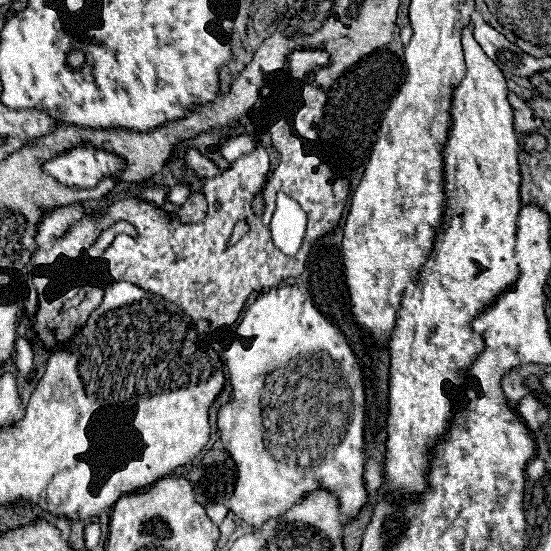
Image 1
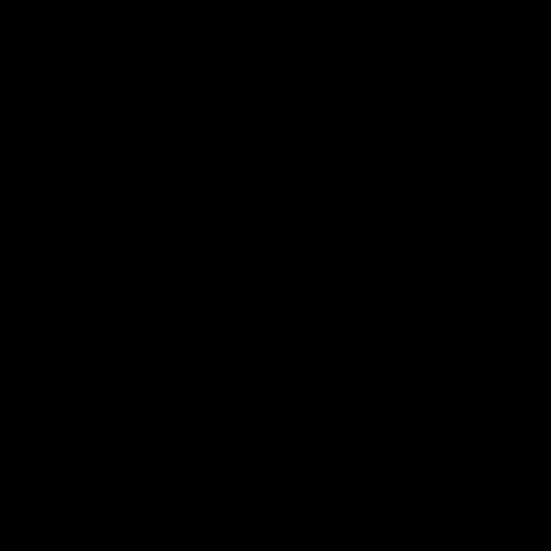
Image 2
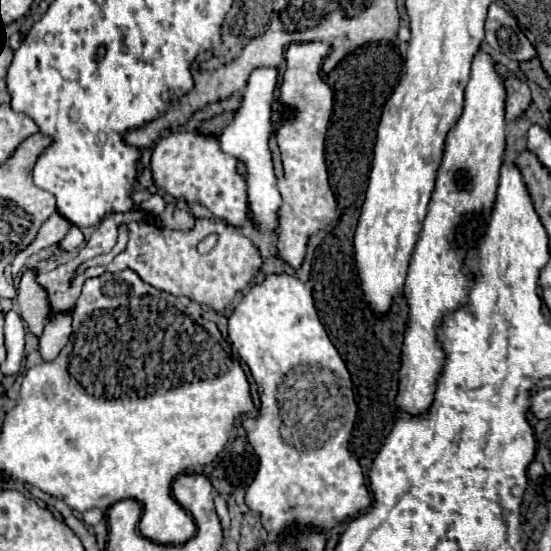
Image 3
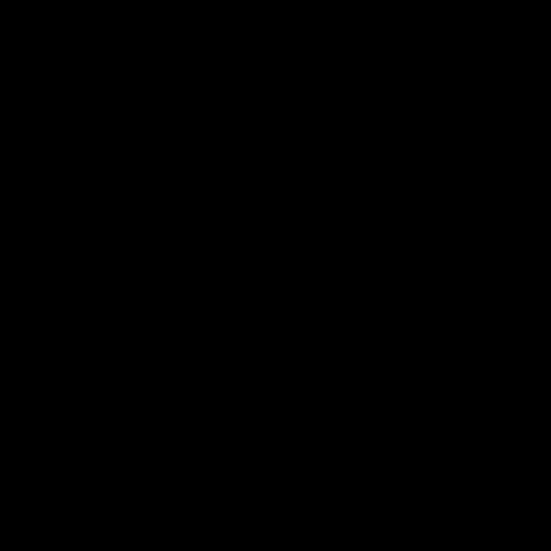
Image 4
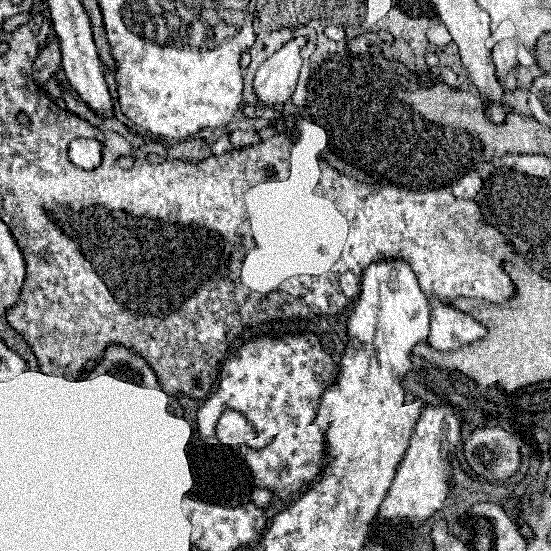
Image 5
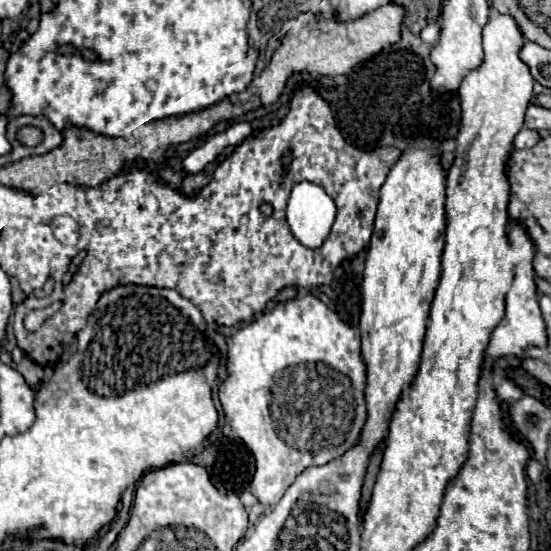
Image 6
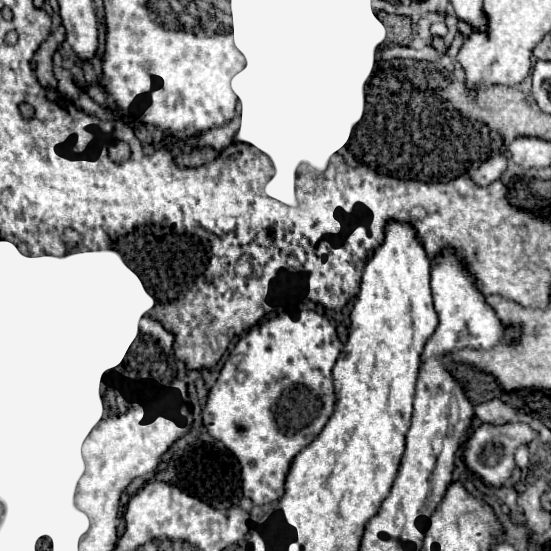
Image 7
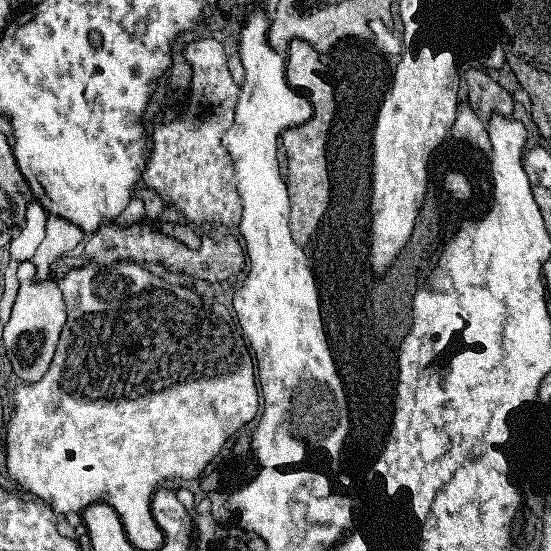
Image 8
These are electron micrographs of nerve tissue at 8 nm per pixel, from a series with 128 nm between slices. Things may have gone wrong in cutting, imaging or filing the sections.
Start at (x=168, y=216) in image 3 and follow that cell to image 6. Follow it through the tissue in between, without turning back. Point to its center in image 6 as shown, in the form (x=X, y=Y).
(x=194, y=184)

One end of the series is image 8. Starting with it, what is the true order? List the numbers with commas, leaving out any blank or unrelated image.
8, 3, 1, 6, 7, 5

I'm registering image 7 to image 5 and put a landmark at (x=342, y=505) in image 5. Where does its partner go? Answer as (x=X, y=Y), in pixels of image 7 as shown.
(x=332, y=507)

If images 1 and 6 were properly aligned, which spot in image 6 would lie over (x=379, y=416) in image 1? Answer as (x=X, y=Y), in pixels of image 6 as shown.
(x=388, y=418)

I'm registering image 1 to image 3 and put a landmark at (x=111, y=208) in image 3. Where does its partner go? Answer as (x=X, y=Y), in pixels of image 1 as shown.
(x=119, y=207)

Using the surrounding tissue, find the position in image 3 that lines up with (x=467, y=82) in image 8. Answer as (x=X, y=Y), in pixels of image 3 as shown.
(x=480, y=66)

